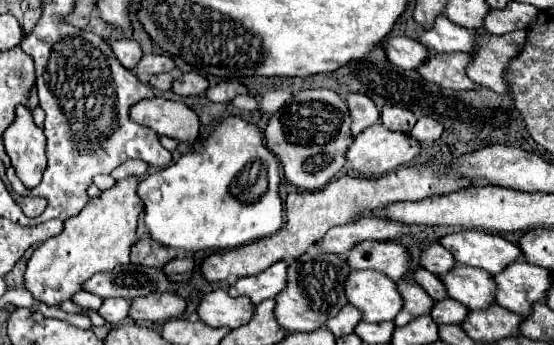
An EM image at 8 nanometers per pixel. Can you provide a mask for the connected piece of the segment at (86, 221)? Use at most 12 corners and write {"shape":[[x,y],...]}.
{"shape":[[136,176],[94,196],[34,250],[24,286],[70,300],[130,262],[144,212]]}

